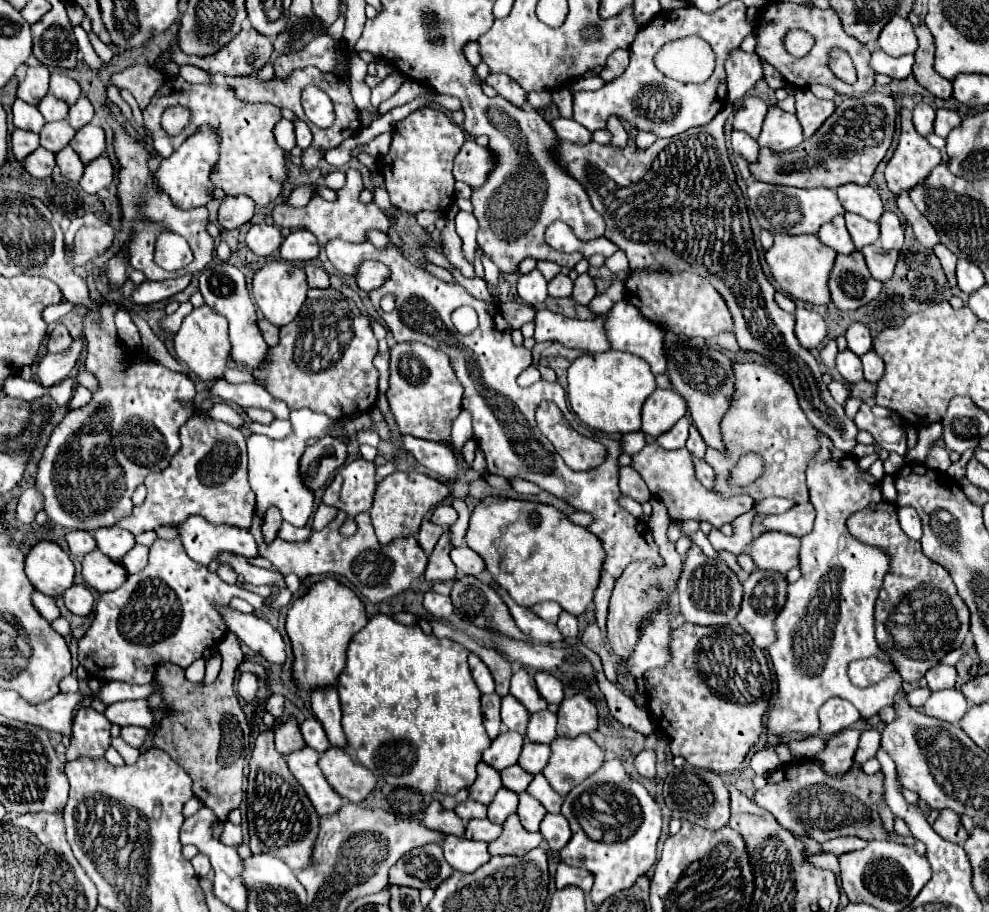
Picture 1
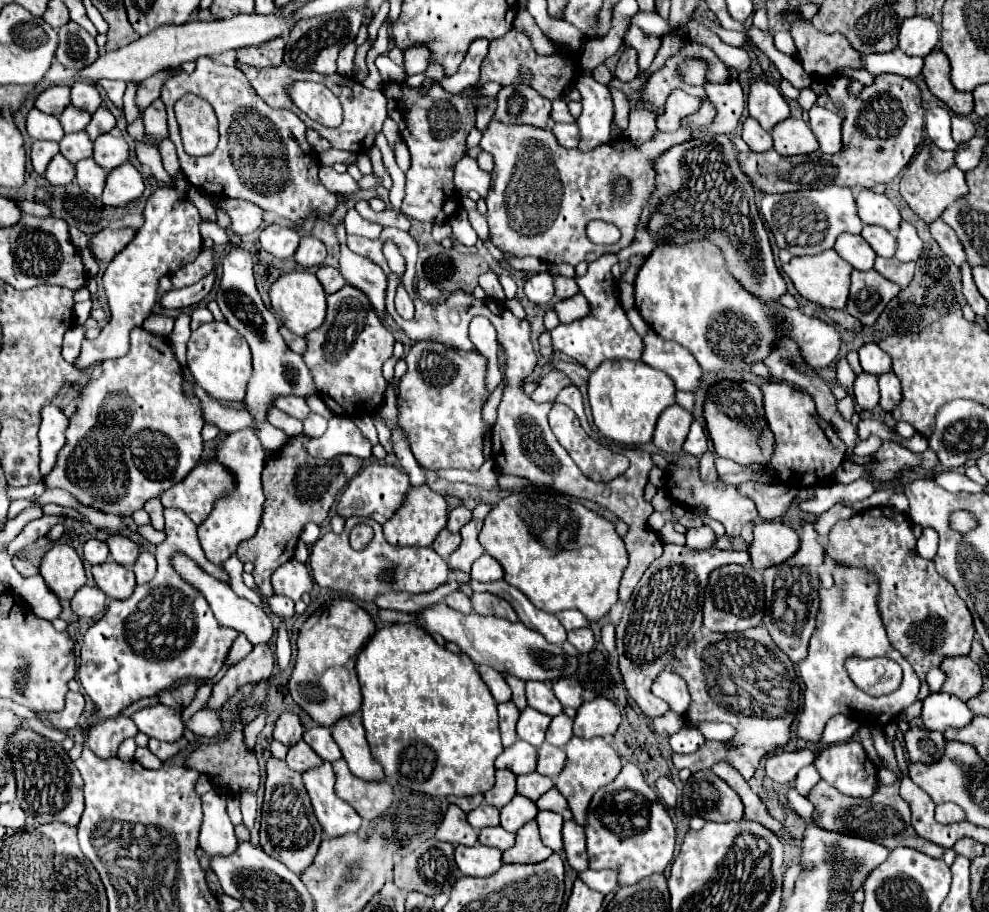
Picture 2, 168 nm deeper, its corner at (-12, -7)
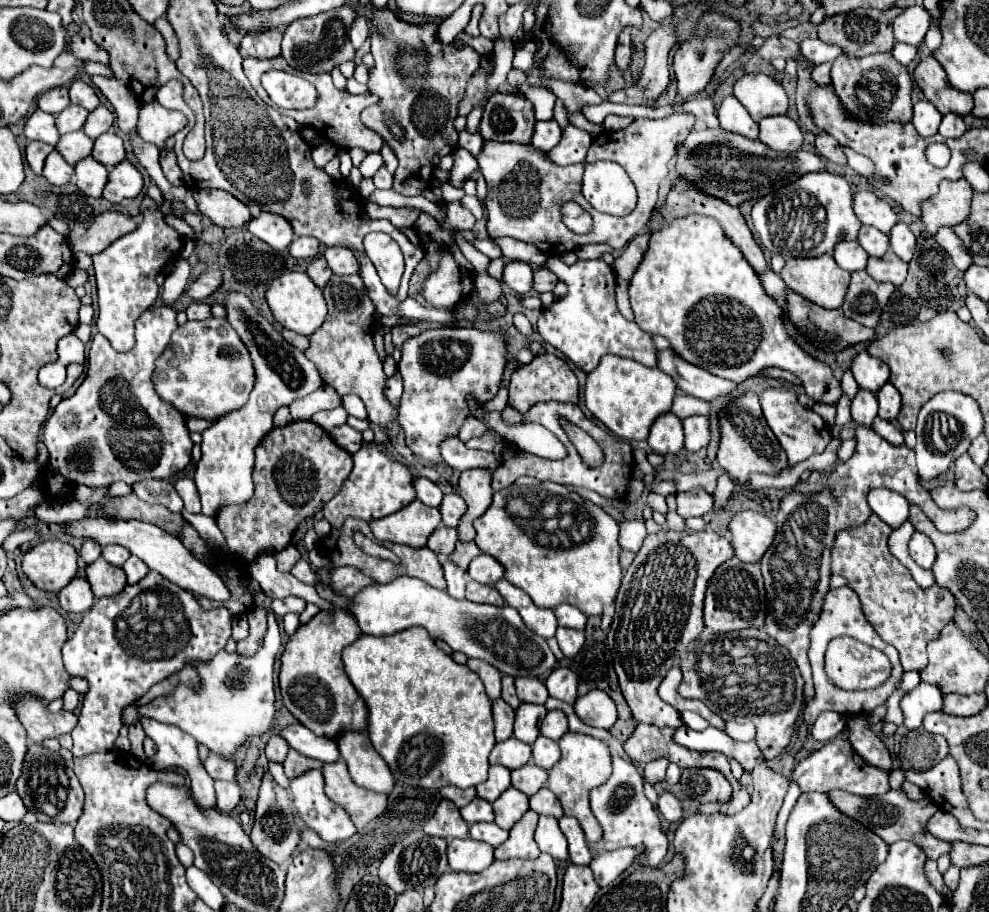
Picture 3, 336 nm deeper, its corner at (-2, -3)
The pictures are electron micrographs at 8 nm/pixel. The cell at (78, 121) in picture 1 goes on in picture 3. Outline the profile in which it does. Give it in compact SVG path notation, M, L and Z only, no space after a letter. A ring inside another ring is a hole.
M98 107L96 111L92 111L86 119L86 125L84 125L84 133L92 139L100 137L102 133L106 133L110 127L114 125L114 113L108 111L106 107Z

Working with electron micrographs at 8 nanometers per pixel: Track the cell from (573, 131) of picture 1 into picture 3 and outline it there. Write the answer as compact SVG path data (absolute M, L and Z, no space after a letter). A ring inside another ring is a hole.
M554 119L538 121L534 127L534 135L532 135L532 147L548 153L554 145L558 145L560 137L562 137L562 129L558 127L558 123Z

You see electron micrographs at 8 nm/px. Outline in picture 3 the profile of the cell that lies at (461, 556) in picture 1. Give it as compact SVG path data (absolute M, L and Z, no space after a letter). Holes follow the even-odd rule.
M478 555L468 565L468 575L484 585L494 585L504 577L504 567L490 555Z

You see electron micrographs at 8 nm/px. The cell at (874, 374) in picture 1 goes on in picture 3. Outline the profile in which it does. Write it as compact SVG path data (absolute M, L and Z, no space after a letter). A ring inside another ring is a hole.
M886 383L880 391L878 391L878 403L880 403L880 419L886 421L894 421L900 413L900 393L892 383Z

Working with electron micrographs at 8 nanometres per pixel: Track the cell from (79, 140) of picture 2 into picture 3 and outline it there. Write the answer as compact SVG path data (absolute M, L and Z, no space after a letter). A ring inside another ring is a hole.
M74 131L74 133L66 133L60 137L60 143L56 147L62 157L70 163L76 165L78 161L86 159L92 155L94 149L94 139L90 139L84 131Z

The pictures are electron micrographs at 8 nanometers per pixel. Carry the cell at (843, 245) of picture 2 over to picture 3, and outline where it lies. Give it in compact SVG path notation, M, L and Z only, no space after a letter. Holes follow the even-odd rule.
M842 241L834 249L834 261L848 273L866 269L868 253L856 241Z

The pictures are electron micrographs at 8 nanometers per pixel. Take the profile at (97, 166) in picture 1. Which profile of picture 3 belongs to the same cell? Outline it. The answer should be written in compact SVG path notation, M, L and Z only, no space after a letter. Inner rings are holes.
M124 159L110 173L110 179L106 183L102 197L108 199L110 203L122 203L124 199L136 197L142 191L142 185L144 185L142 173L130 161Z

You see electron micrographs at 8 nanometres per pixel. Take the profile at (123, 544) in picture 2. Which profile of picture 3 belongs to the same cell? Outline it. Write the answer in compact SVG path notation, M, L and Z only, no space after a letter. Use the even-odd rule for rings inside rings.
M106 545L102 549L102 557L112 565L122 567L124 561L130 557L130 553L126 553L126 549L122 549L122 545Z

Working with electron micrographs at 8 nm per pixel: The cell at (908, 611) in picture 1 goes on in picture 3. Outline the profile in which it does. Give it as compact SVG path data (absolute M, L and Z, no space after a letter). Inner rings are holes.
M872 515L860 527L838 533L832 549L832 573L848 579L848 585L862 601L866 619L886 643L898 649L904 671L920 671L926 667L926 643L932 641L932 637L938 637L946 621L954 619L956 599L940 585L922 589L912 579L910 571L890 553L890 533L892 527L888 527L878 515Z

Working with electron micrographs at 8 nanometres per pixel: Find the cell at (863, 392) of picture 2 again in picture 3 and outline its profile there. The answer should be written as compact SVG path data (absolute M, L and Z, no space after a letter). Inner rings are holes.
M858 391L858 395L852 401L852 419L858 425L864 427L872 427L874 419L878 417L878 401L874 393L866 393L866 391Z

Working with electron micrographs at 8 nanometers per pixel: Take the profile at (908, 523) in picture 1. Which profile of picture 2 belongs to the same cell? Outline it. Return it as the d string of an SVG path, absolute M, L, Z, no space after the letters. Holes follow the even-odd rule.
M930 527L922 529L922 535L918 539L918 553L924 559L932 559L936 555L936 549L938 549L938 533Z

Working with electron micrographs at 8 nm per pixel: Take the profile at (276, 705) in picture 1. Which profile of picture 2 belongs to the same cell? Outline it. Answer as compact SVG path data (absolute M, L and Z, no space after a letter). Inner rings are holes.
M292 711L282 713L278 717L276 725L274 725L274 739L282 741L286 745L294 745L296 741L300 741L302 739L302 733L304 733L302 723L300 723L298 715L292 713Z

